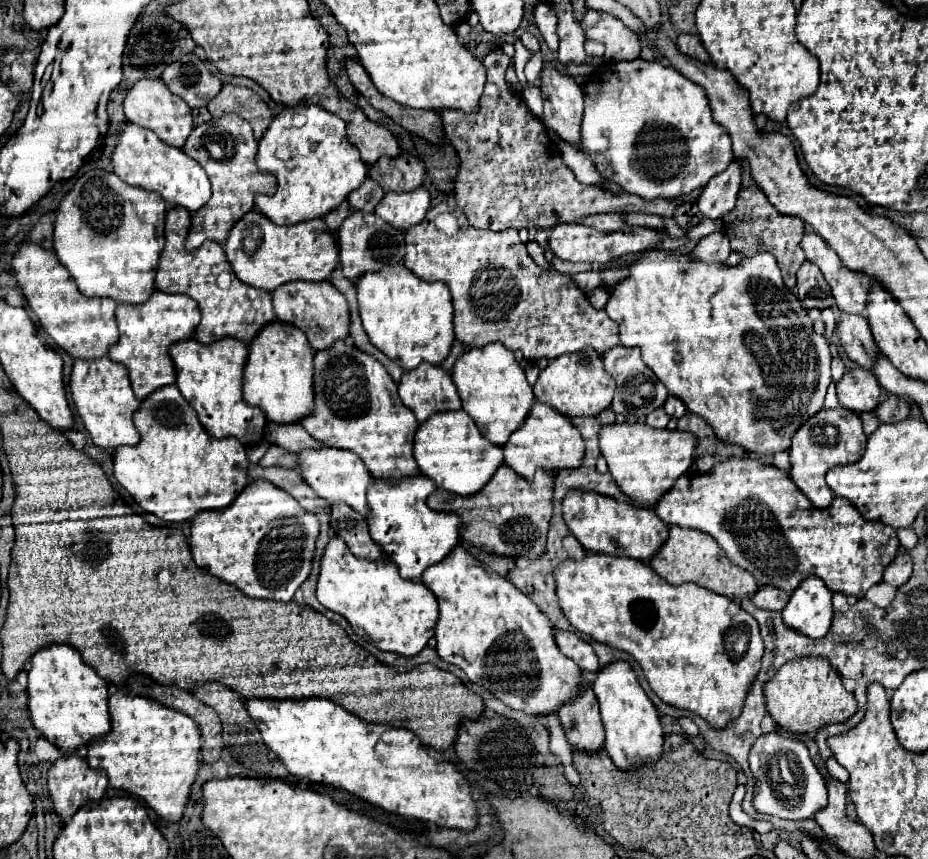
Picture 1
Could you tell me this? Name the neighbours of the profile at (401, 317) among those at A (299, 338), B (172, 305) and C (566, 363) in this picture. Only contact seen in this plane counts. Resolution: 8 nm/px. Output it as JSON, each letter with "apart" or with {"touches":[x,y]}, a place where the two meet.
{"A":"apart","B":"apart","C":"apart"}

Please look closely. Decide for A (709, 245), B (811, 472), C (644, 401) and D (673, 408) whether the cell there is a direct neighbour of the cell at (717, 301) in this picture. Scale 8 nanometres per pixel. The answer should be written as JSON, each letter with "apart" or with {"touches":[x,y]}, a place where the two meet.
{"A":{"touches":[703,261]},"B":{"touches":[800,428]},"C":{"touches":[647,365]},"D":{"touches":[679,400]}}

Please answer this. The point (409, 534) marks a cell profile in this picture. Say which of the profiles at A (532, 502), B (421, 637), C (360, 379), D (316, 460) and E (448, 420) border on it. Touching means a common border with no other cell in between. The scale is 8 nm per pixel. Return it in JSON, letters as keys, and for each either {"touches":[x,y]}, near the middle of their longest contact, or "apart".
{"A":{"touches":[446,512]},"B":{"touches":[398,570]},"C":{"touches":[398,480]},"D":{"touches":[367,498]},"E":{"touches":[430,478]}}

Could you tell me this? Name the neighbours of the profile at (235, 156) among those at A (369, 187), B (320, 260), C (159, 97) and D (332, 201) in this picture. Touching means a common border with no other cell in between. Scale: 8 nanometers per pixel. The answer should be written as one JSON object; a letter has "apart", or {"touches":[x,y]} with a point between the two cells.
{"A":"apart","B":{"touches":[235,224]},"C":{"touches":[188,136]},"D":{"touches":[267,172]}}

